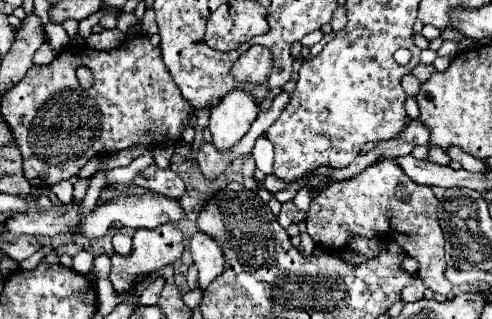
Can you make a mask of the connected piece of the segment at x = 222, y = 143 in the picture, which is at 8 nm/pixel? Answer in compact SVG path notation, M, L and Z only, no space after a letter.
M242 90L228 92L222 102L210 110L208 130L212 134L214 148L218 148L218 152L230 152L250 130L258 112L260 110L250 94Z

